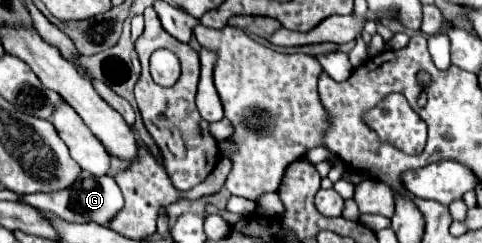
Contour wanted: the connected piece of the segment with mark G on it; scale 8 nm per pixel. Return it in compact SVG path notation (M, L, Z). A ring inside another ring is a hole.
M81 172L77 178L77 184L73 188L65 188L63 192L35 192L23 196L23 202L41 210L49 210L57 214L59 218L67 222L97 222L107 224L121 208L123 208L123 196L119 186L113 182L111 176L93 176L89 172Z

